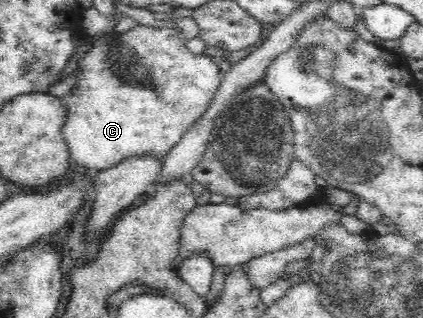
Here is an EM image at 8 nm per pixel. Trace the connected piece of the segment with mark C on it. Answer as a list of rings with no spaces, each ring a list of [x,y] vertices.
[[[140,25],[136,28],[130,29],[125,33],[120,33],[120,36],[116,36],[116,33],[112,30],[109,33],[104,33],[104,36],[98,38],[94,41],[94,48],[86,53],[86,56],[80,60],[82,64],[82,74],[80,74],[80,80],[76,84],[76,88],[72,90],[70,98],[68,98],[68,108],[66,108],[66,122],[62,124],[62,137],[66,141],[66,146],[69,150],[69,160],[76,162],[79,166],[86,167],[95,173],[101,170],[108,170],[112,166],[130,158],[130,156],[135,155],[153,155],[154,158],[164,158],[173,146],[178,144],[180,138],[184,132],[188,132],[192,125],[198,122],[198,118],[206,112],[206,109],[210,106],[212,98],[214,98],[216,92],[218,92],[218,87],[221,84],[222,75],[220,74],[220,68],[212,61],[209,55],[200,54],[195,55],[184,46],[184,39],[180,38],[180,29],[174,28],[159,28],[159,27],[146,27],[145,25]]]

